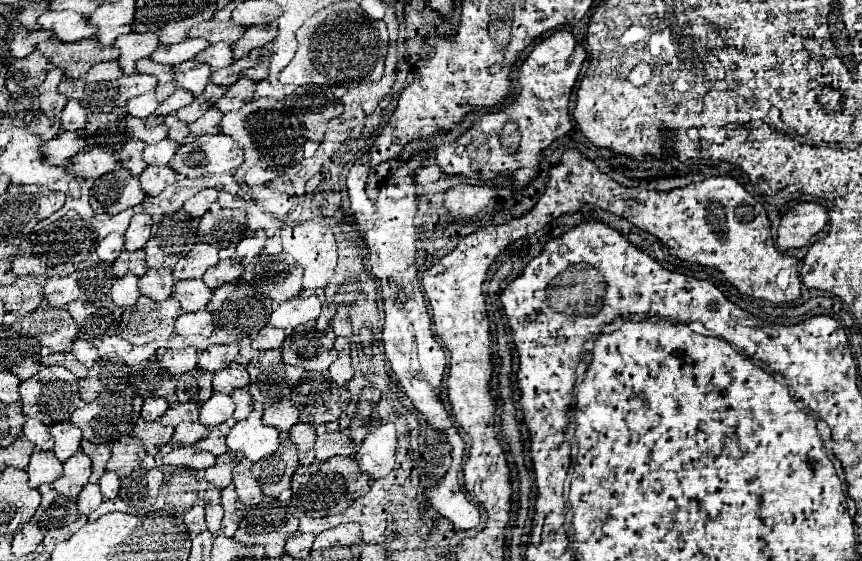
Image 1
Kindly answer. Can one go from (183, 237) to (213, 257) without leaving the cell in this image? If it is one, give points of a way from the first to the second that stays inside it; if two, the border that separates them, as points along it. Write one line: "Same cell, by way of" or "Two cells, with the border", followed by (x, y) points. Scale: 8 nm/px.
Two cells, with the border (174, 268), (181, 258), (188, 256), (189, 252), (192, 252), (192, 249), (198, 243), (200, 243)

